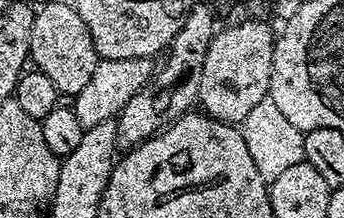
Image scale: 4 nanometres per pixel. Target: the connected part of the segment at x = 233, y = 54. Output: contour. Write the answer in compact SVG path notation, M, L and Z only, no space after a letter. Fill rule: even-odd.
M243 18L232 26L218 31L209 44L209 52L205 52L205 64L201 68L201 88L198 105L202 113L215 118L218 122L242 124L250 110L271 93L271 69L273 68L273 52L275 51L276 31L271 31L267 22L259 18Z

